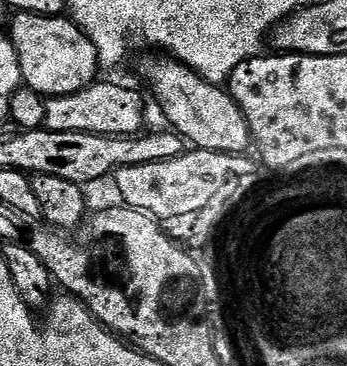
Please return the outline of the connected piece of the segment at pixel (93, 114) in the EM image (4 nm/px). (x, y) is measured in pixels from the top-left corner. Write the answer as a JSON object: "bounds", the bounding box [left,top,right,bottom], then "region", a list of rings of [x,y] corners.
{"bounds":[43,80,143,134],"region":[[[96,80],[72,94],[48,97],[44,104],[43,126],[53,132],[89,132],[90,134],[138,134],[143,126],[143,102],[135,90],[115,82]]]}

